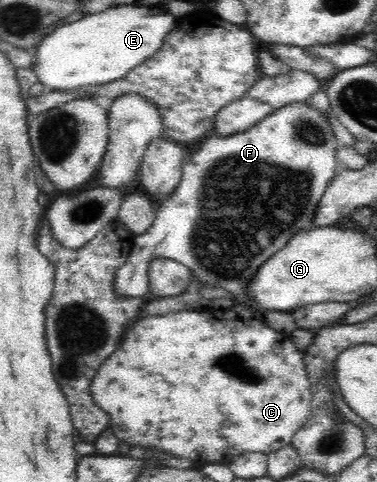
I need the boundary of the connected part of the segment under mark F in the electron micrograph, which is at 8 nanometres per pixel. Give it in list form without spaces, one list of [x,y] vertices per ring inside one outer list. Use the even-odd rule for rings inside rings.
[[[299,101],[274,109],[269,116],[263,117],[263,120],[260,120],[255,126],[248,128],[245,132],[233,134],[231,136],[209,134],[203,139],[203,145],[199,150],[197,150],[195,154],[189,154],[188,158],[184,161],[181,182],[177,184],[177,188],[171,192],[168,200],[157,205],[157,216],[155,222],[153,222],[153,226],[151,226],[151,228],[143,235],[134,236],[132,249],[129,253],[129,258],[127,258],[127,264],[123,264],[123,267],[119,268],[116,273],[115,282],[113,282],[115,293],[127,297],[131,301],[141,302],[143,296],[149,291],[148,267],[155,259],[171,259],[189,268],[192,276],[199,280],[201,284],[211,286],[211,288],[223,288],[223,290],[227,290],[229,294],[233,294],[237,300],[255,304],[255,302],[251,300],[251,296],[247,294],[247,284],[255,278],[259,266],[261,266],[267,258],[271,258],[279,248],[283,248],[283,246],[287,244],[287,240],[289,240],[295,232],[299,232],[299,230],[311,230],[311,228],[313,228],[311,220],[315,218],[315,216],[313,216],[313,214],[317,212],[315,208],[319,206],[319,201],[325,196],[325,190],[327,190],[327,186],[330,185],[329,182],[334,178],[335,165],[337,161],[339,161],[335,157],[335,153],[339,147],[337,139],[335,138],[335,133],[333,133],[333,129],[331,129],[329,119],[327,119],[321,111],[309,107],[309,103],[306,101]],[[261,232],[267,232],[267,236],[269,236],[269,238],[265,236],[265,242],[259,242],[259,240],[257,240],[257,236],[259,236]]]

